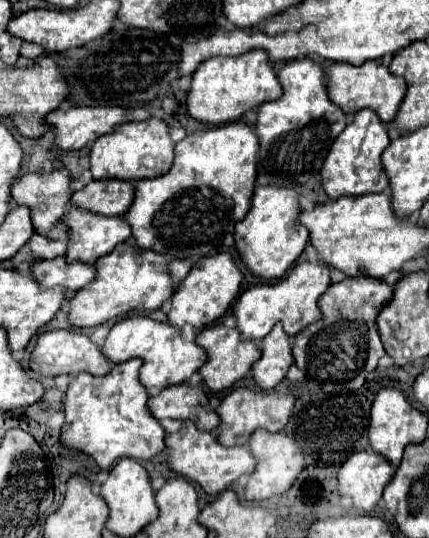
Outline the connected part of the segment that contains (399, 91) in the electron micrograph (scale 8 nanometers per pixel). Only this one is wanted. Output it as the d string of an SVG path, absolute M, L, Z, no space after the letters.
M369 60L369 62L361 64L361 66L335 62L335 64L329 64L325 68L325 74L327 74L325 86L327 86L329 100L333 104L341 106L345 114L355 114L361 108L369 108L385 124L389 124L395 118L395 114L399 110L399 104L401 104L401 100L405 96L405 88L407 88L407 82L403 78L389 74L389 70L377 60Z

